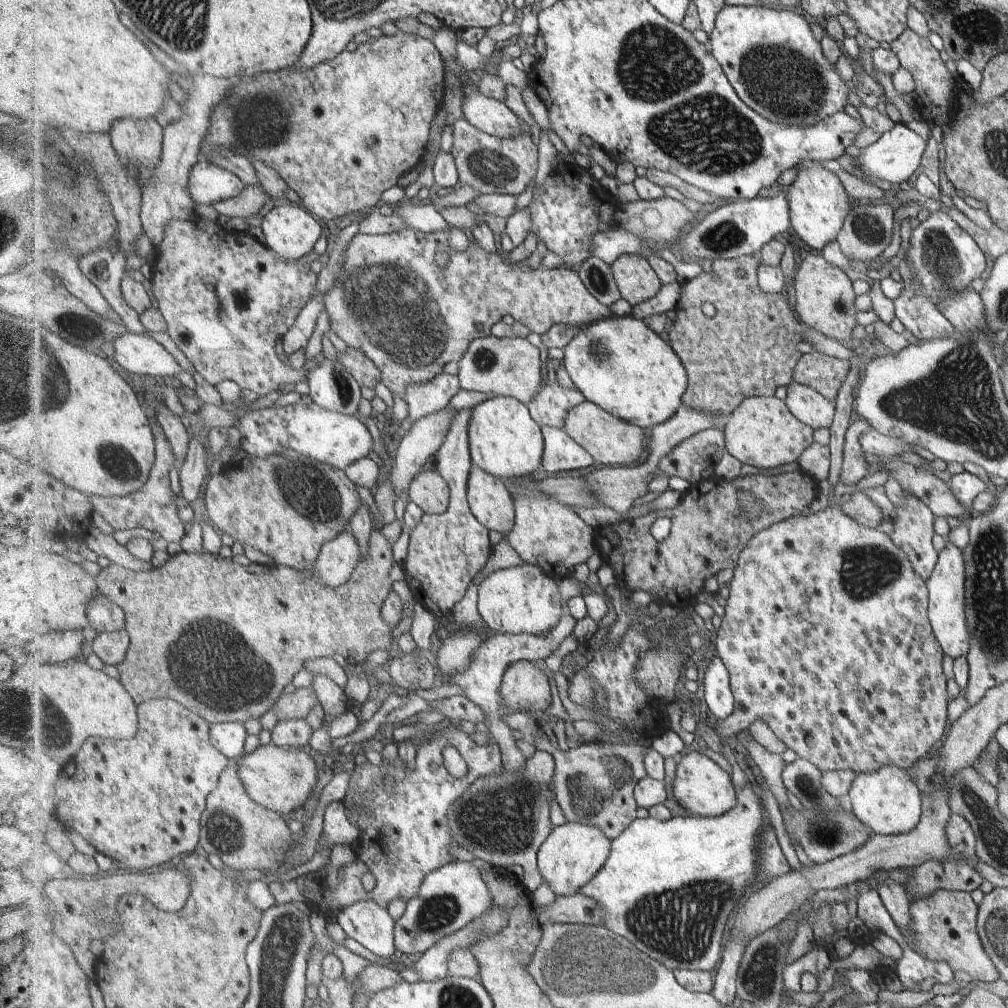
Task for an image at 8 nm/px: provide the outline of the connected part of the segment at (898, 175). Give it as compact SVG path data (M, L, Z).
M903 127L885 132L875 143L863 149L858 157L860 168L867 175L865 180L886 180L896 187L905 186L908 178L918 169L926 144L918 133L905 130Z

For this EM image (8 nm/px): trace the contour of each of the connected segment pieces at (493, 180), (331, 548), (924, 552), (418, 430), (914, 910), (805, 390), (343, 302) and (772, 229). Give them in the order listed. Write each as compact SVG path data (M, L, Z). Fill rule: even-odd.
M468 119L458 120L454 124L455 146L453 154L459 168L461 183L464 186L474 186L483 194L514 194L519 195L530 186L532 180L537 180L540 170L540 149L534 142L532 126L522 120L522 136L498 138L492 136Z
M349 528L338 538L323 546L322 554L311 575L322 578L324 584L338 588L348 584L362 562L362 548L354 530Z
M906 493L904 500L904 506L895 506L894 532L889 536L907 553L915 572L927 581L939 560L939 554L932 546L934 516L916 496Z
M440 410L436 414L429 414L424 418L417 421L412 429L408 432L408 435L401 441L401 447L396 453L396 462L391 472L390 480L394 482L396 486L396 494L398 498L402 496L408 496L411 498L411 486L414 479L427 467L434 464L441 448L446 442L447 436L450 432L450 426L454 422L458 411L452 410Z
M937 890L930 898L912 900L910 906L914 940L906 934L906 942L924 960L937 964L946 962L950 968L962 970L973 979L994 982L1000 978L992 960L988 958L977 931L977 905L969 892Z
M793 383L786 401L800 420L812 425L815 430L830 428L836 420L836 402L810 385Z
M409 225L408 228L404 228L404 230L384 233L382 235L356 233L347 246L345 261L342 264L340 272L337 274L334 288L324 296L324 300L326 300L325 310L330 316L332 330L336 332L342 340L345 340L348 346L363 350L372 360L375 360L376 364L378 364L378 368L382 370L384 383L392 392L400 394L403 399L406 399L406 392L408 392L408 388L410 388L412 384L432 382L434 378L443 374L444 370L446 370L446 366L448 366L450 362L460 363L464 356L466 356L468 350L470 350L471 344L481 337L491 337L493 335L493 328L498 322L502 322L503 317L506 315L513 316L515 320L518 320L518 322L526 325L531 331L542 336L548 334L548 332L558 324L584 326L584 324L592 324L592 322L595 323L599 320L615 316L610 306L602 304L602 302L588 290L587 284L582 280L576 268L565 264L556 268L547 268L542 264L539 268L534 269L528 265L528 262L525 264L524 262L511 262L510 260L506 260L510 252L505 252L502 246L499 251L496 248L496 252L488 252L484 246L479 246L477 241L472 242L470 250L460 252L460 250L454 250L454 248L452 248L452 244L450 244L450 232L452 232L452 227L450 230L444 230L444 232L442 232L442 230L438 232L423 232ZM440 253L447 253L449 256L449 262L445 266L438 266L438 262L436 262L436 256Z
M787 190L781 191L778 196L755 198L754 200L740 200L740 202L727 204L712 213L701 215L698 224L688 232L682 242L682 254L679 256L683 261L691 259L710 258L738 259L746 255L762 253L768 242L774 238L780 238L786 230L790 230L792 224L792 206L788 200Z

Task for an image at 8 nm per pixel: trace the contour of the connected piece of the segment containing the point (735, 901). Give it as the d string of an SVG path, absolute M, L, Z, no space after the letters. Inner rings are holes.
M752 779L746 781L743 787L737 787L737 793L739 796L739 803L736 804L736 808L722 816L676 816L670 820L663 821L656 817L637 818L634 824L620 836L613 840L613 849L608 858L604 868L600 871L600 874L582 888L582 893L586 896L592 896L596 898L604 910L606 910L606 927L610 930L614 930L616 934L628 938L630 942L634 942L636 947L646 954L649 954L657 961L663 962L671 968L673 971L678 969L690 969L690 970L703 970L706 972L713 972L714 974L723 963L723 954L726 947L726 941L728 940L728 932L733 922L734 914L738 910L738 906L745 900L746 896L754 891L758 890L758 882L761 878L762 868L760 868L760 841L762 840L762 834L766 832L768 826L770 826L769 820L766 815L766 808L764 808L764 802L760 795L756 794L756 790L752 788Z

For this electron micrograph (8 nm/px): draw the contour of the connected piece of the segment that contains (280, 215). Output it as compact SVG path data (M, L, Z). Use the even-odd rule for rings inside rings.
M288 200L279 202L266 214L261 224L262 232L266 238L266 245L274 249L280 256L288 260L300 260L315 252L315 248L324 234L325 226L320 224L318 218L301 203L294 203Z

